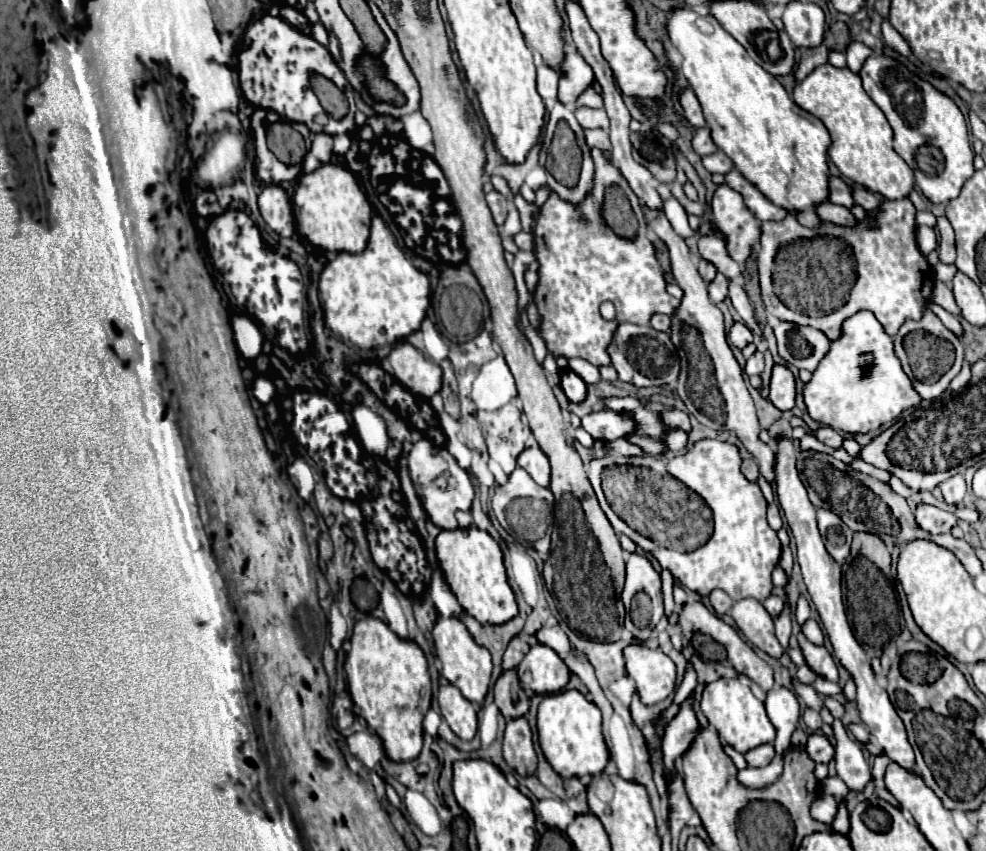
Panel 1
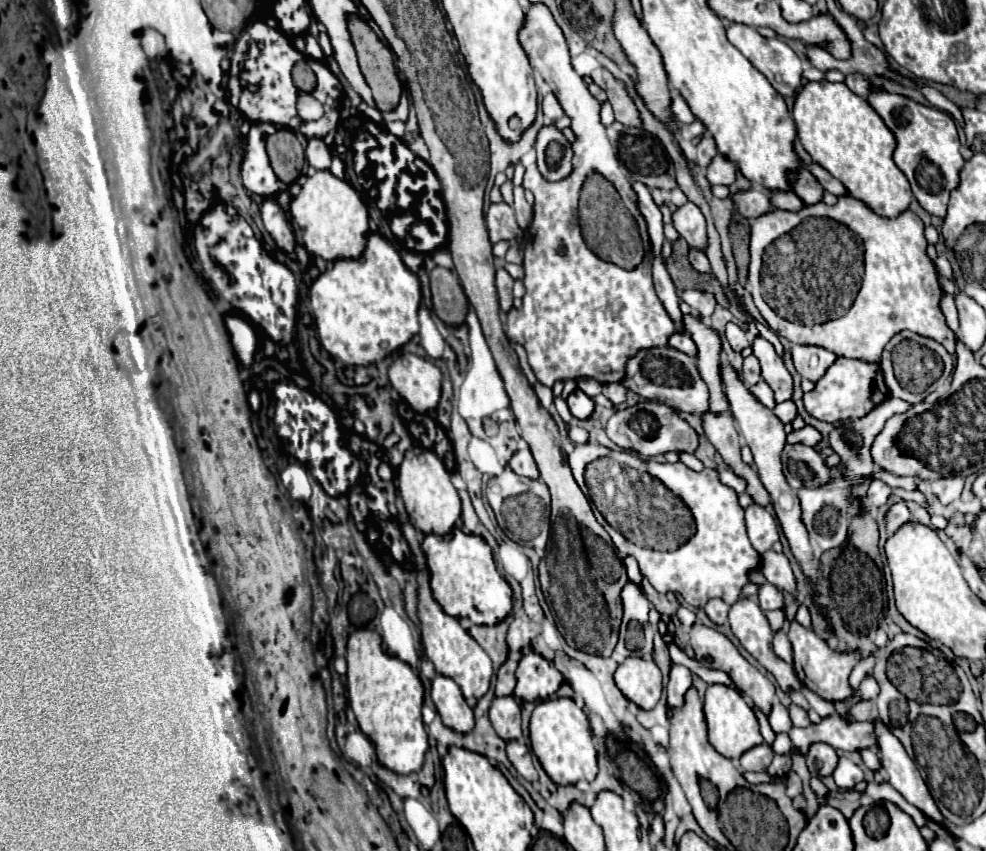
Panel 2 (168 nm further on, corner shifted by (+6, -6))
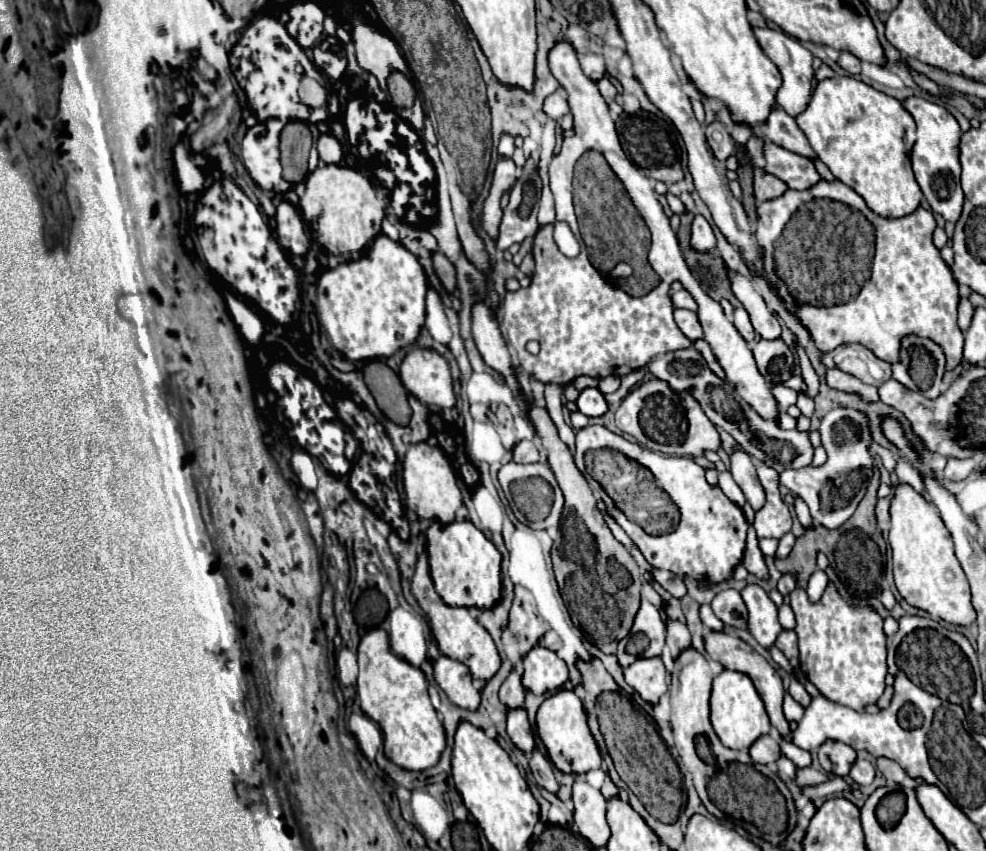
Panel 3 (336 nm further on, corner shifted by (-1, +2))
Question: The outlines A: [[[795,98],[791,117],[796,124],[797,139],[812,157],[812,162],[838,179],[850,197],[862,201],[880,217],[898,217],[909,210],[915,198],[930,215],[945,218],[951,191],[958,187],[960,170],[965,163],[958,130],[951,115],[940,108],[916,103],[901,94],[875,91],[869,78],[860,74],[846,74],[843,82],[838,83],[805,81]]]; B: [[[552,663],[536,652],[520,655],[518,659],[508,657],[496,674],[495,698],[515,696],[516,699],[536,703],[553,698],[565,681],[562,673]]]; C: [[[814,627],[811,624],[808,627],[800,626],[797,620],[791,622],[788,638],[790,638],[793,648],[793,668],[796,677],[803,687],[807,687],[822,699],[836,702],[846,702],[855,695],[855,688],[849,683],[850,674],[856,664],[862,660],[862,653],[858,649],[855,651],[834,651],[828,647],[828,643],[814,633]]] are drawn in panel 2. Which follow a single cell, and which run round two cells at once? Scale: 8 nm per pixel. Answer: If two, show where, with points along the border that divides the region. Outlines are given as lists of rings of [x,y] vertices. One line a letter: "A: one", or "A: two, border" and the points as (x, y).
A: two, border (842, 82), (867, 101), (895, 136), (893, 162), (908, 181), (913, 197)
B: two, border (518, 659), (514, 672), (516, 679), (513, 688), (514, 695)
C: one

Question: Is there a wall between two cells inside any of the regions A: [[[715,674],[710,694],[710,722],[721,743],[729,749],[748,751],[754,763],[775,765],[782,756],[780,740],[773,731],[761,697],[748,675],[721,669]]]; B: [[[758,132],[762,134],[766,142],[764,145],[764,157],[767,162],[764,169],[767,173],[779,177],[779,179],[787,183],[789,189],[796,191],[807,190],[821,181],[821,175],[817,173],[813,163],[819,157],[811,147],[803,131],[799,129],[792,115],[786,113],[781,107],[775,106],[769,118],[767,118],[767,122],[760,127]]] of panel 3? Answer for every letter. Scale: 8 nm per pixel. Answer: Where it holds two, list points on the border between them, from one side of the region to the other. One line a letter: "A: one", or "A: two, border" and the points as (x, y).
A: two, border (772, 731), (761, 734), (747, 750)
B: two, border (766, 142), (778, 144), (812, 161)

